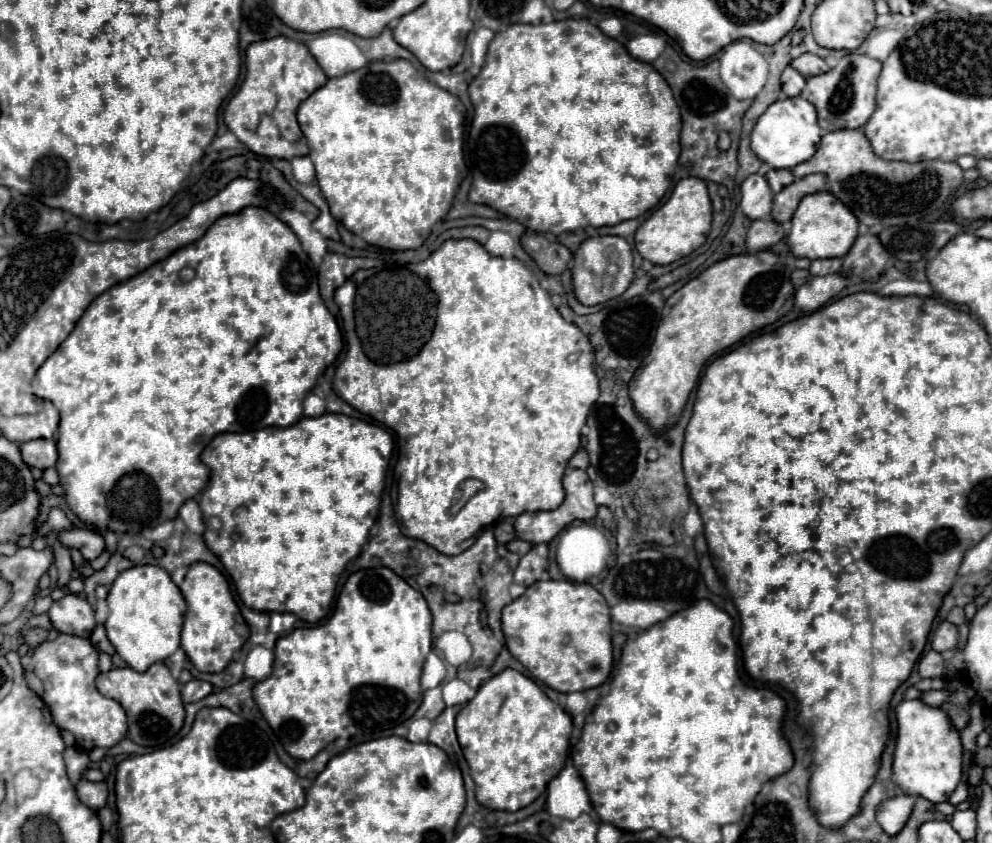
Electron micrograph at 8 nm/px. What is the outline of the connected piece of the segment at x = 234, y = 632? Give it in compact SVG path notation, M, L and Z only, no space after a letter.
M195 562L185 574L181 592L187 600L185 624L181 630L181 648L197 670L221 672L233 658L233 652L239 650L249 638L249 626L245 624L239 606L233 600L229 582L215 566L207 562Z

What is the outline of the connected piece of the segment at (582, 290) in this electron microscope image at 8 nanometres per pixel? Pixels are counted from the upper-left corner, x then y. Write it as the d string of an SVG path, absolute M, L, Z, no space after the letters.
M621 236L587 238L573 256L573 286L575 296L585 306L595 306L621 296L633 282L633 254L631 246Z

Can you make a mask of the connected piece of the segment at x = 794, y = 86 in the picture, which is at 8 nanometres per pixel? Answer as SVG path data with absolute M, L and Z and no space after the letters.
M787 66L781 74L781 84L783 84L783 92L787 96L799 96L799 92L805 88L805 78L797 70Z

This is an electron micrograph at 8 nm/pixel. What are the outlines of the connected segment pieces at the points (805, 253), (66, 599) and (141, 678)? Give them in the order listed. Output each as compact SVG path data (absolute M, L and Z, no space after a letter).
M829 192L809 194L799 202L799 208L793 214L787 244L795 258L807 258L807 260L843 258L857 238L857 226L859 222L853 216L853 212L845 204L841 204L833 194Z
M65 594L61 600L55 600L49 608L49 618L53 626L63 634L75 634L89 638L95 628L95 612L87 600L77 594Z
M163 662L153 664L143 674L135 672L133 668L113 668L105 674L99 674L97 688L103 696L117 700L123 706L129 720L127 734L135 744L163 748L183 726L185 708L181 702L179 682L171 676L169 668Z

